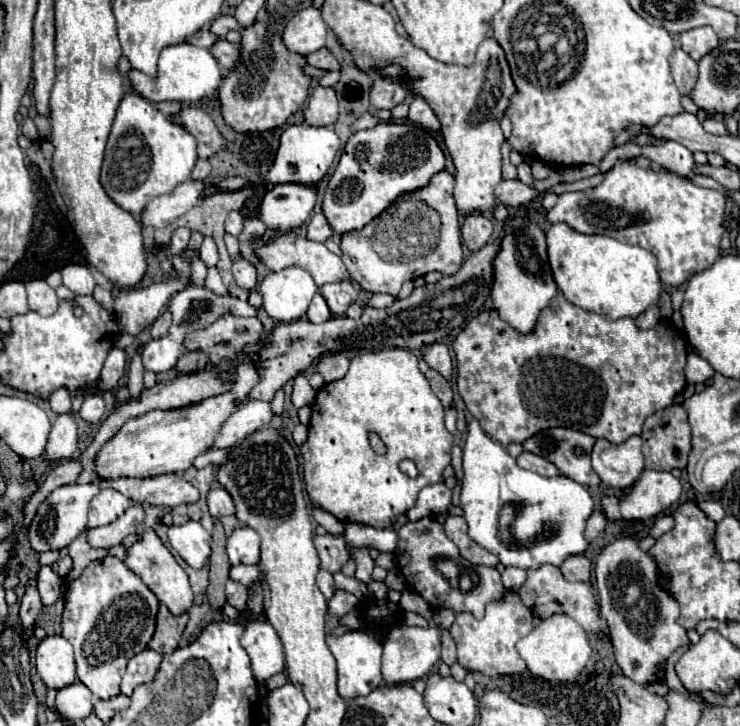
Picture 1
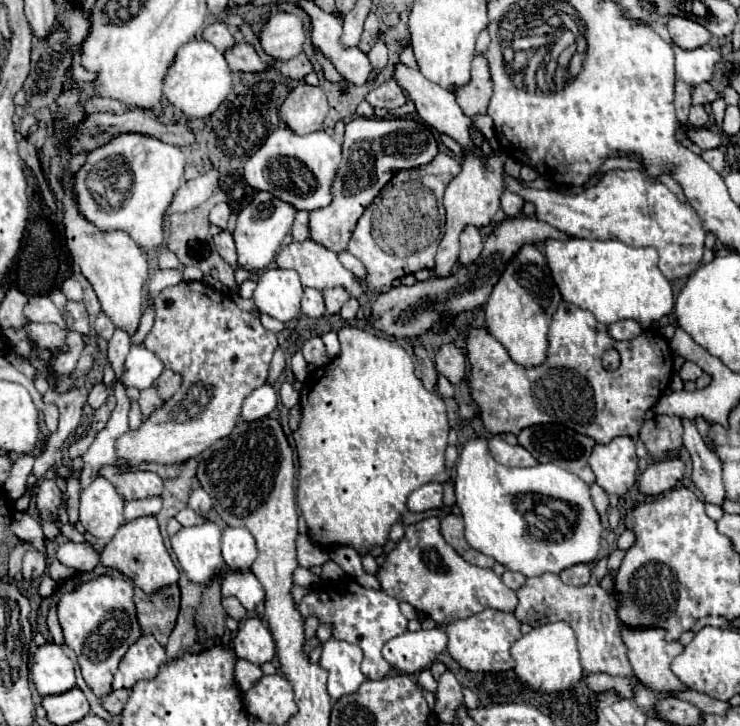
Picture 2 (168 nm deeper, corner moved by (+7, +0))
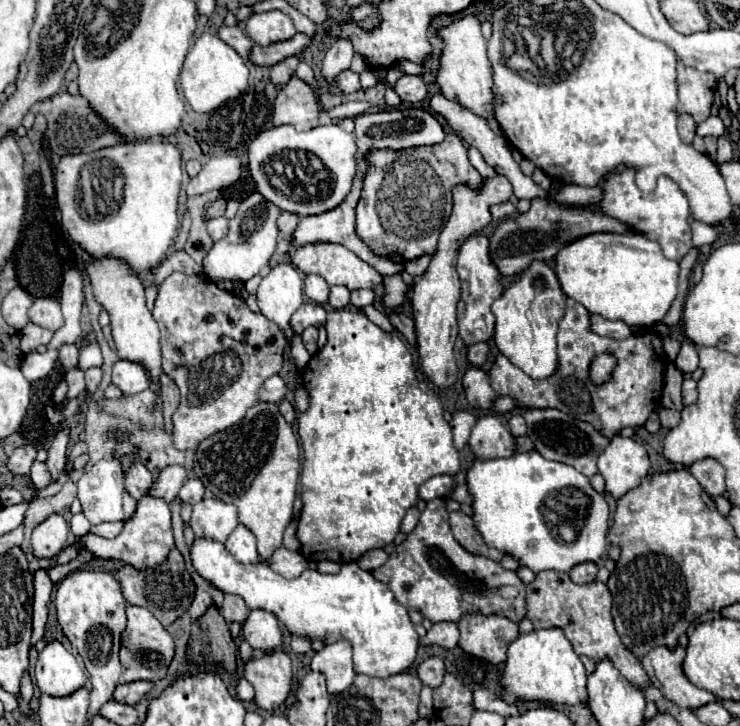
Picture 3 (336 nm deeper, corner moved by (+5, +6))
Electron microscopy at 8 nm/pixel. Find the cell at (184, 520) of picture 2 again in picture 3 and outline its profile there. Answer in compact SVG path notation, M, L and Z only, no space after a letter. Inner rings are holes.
M202 498L192 510L190 528L194 530L196 538L216 540L224 544L224 540L236 526L238 526L236 506L222 502L218 498Z

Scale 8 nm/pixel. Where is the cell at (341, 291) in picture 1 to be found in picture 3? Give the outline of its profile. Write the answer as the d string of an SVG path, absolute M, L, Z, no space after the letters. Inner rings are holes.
M332 286L330 296L328 296L328 304L332 308L346 308L350 304L350 290L344 286Z

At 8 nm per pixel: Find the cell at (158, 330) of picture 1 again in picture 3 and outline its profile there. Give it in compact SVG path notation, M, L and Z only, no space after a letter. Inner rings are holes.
M170 274L158 286L152 314L162 332L162 370L176 382L176 386L184 386L180 406L172 416L172 438L178 450L196 450L198 444L208 436L222 432L242 420L246 410L258 402L258 390L262 388L264 380L278 374L282 368L282 356L288 340L276 324L266 320L262 314L254 314L242 298L218 288L208 278L200 278L200 274Z

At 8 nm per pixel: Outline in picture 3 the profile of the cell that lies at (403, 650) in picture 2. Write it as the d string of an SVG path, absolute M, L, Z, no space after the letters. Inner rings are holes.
M438 622L432 624L428 634L422 638L422 644L438 644L442 648L454 648L460 640L456 622Z

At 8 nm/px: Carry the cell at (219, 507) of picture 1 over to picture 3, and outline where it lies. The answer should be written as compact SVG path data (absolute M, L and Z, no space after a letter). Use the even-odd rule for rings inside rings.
M192 478L192 480L186 480L184 486L180 488L180 494L178 498L182 502L188 502L188 504L196 504L204 498L204 484L198 480L198 478Z

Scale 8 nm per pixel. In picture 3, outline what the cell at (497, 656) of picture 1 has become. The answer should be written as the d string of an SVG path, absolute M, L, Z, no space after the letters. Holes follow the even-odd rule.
M468 612L458 622L460 648L492 664L506 660L506 650L518 638L518 624L502 616L484 616Z

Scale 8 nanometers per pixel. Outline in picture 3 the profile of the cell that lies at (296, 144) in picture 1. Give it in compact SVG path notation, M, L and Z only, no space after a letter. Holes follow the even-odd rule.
M338 124L316 126L308 132L278 126L256 136L248 150L248 166L258 192L268 202L302 218L324 214L344 202L356 178L356 152L354 134L344 132Z

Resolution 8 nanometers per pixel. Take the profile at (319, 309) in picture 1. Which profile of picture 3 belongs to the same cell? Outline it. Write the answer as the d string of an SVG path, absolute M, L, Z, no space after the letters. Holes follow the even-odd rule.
M308 274L306 276L306 288L304 288L306 296L312 300L312 302L318 302L318 304L324 304L328 300L328 292L330 292L330 286L326 284L326 280L322 276L316 276L316 274Z

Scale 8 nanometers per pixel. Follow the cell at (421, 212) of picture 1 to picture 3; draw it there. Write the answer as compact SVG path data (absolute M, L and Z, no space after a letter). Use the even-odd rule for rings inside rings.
M454 132L446 134L446 138L440 144L432 144L432 146L404 148L400 152L394 152L390 148L370 150L366 160L368 160L368 170L366 170L364 188L362 188L358 206L356 206L356 232L376 254L386 254L388 258L396 254L398 264L436 252L438 236L452 212L452 188L454 186L464 184L472 190L478 190L484 184L484 178L478 174L478 170L468 160L468 146Z

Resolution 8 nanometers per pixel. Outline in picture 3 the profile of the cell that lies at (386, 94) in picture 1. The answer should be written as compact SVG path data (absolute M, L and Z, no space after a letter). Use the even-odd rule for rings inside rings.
M404 74L396 84L394 90L402 98L402 102L418 104L428 96L428 84L422 80L422 76L408 76Z

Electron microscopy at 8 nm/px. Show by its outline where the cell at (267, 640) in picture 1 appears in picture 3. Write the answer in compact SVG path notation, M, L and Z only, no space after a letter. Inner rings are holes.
M252 610L242 626L242 636L252 648L274 650L282 644L282 630L272 612Z

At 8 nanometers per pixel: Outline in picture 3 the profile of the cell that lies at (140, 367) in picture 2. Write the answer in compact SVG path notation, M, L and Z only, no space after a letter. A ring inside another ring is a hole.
M118 360L112 370L112 384L120 388L122 396L134 396L146 388L152 388L152 382L146 370L140 364Z

